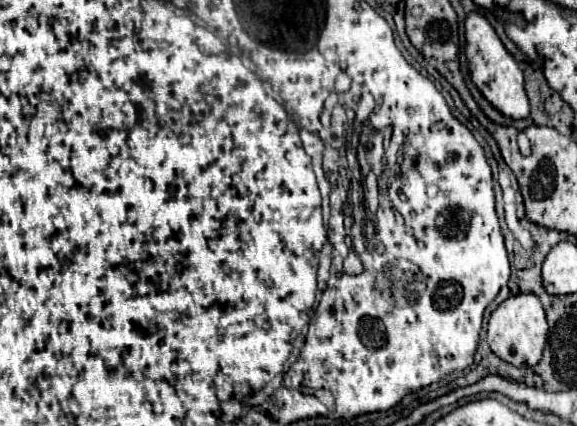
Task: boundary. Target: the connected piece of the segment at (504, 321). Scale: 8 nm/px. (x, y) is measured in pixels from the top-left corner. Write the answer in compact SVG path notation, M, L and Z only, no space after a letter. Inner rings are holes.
M522 293L522 295L506 299L490 315L488 345L502 361L506 361L514 367L534 367L542 357L546 339L548 339L546 313L542 309L540 299L532 293Z

